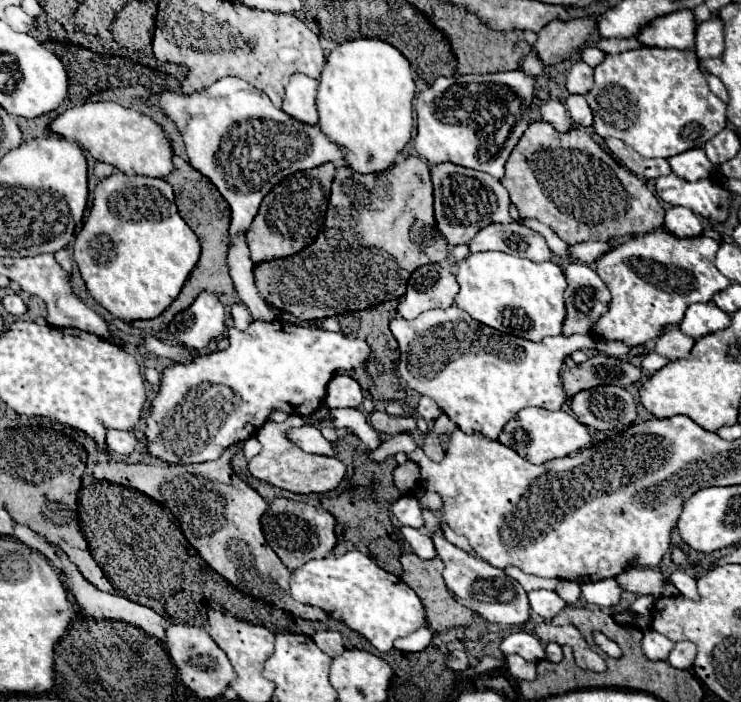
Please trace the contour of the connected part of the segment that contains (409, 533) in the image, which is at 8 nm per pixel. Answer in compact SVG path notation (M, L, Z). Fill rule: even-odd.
M402 527L400 533L404 535L404 539L410 543L412 551L420 557L420 559L434 559L436 557L436 549L434 543L430 541L430 535L424 529L412 529L412 527Z

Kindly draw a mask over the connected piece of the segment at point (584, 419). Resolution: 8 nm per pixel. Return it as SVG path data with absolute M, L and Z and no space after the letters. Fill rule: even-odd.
M598 385L572 397L570 409L580 423L598 429L624 429L638 417L634 397L616 385Z

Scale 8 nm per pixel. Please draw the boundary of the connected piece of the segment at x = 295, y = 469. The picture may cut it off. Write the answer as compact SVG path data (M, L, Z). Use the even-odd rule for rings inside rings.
M290 415L284 423L274 423L274 421L266 421L260 431L258 431L258 441L262 443L262 451L250 459L248 469L256 479L262 479L270 485L288 489L292 493L326 493L332 491L344 477L346 467L342 461L338 461L336 457L326 457L326 455L312 455L312 453L304 453L302 449L298 449L296 445L290 445L290 441L286 441L284 432L292 427L301 427L309 423L298 415Z

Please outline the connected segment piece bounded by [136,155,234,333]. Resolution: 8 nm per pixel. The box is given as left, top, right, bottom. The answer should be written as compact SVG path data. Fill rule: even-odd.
M172 155L172 163L174 163L174 169L172 169L172 173L168 173L164 177L164 181L168 185L172 185L172 189L174 189L176 207L180 211L180 217L198 235L200 245L202 245L202 255L200 255L198 265L192 269L186 285L182 287L180 295L174 299L174 303L162 315L158 315L154 319L136 321L136 327L144 329L144 331L154 331L154 333L166 329L168 321L172 321L176 313L188 309L192 305L192 301L198 297L200 291L212 291L216 295L232 295L234 293L234 285L232 285L232 279L230 279L230 273L228 273L228 263L226 263L226 253L228 253L228 245L230 245L230 233L228 233L230 207L228 207L226 199L218 193L216 185L208 177L198 173L188 161L184 161L178 155Z

